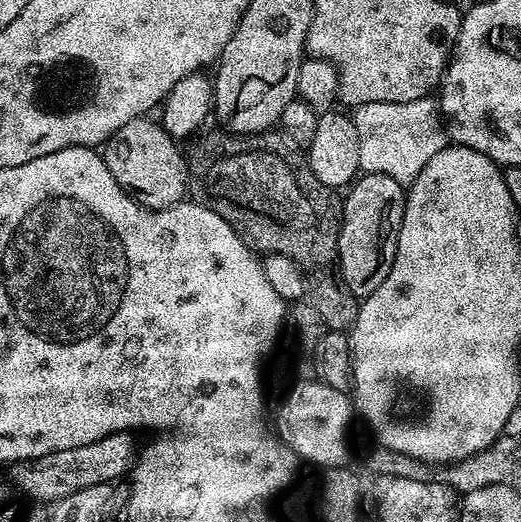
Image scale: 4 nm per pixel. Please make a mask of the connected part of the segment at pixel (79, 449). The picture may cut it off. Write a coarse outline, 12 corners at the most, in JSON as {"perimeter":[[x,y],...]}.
{"perimeter":[[129,430],[40,456],[18,474],[29,495],[62,500],[134,467]]}

